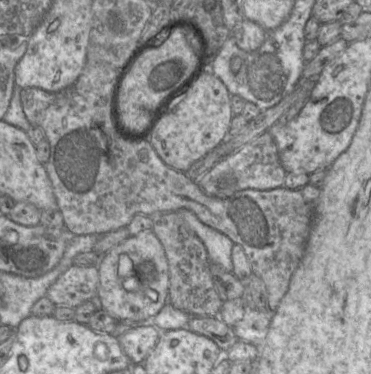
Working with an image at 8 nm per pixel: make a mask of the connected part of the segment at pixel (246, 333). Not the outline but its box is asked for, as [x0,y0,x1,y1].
[232,307,273,346]

